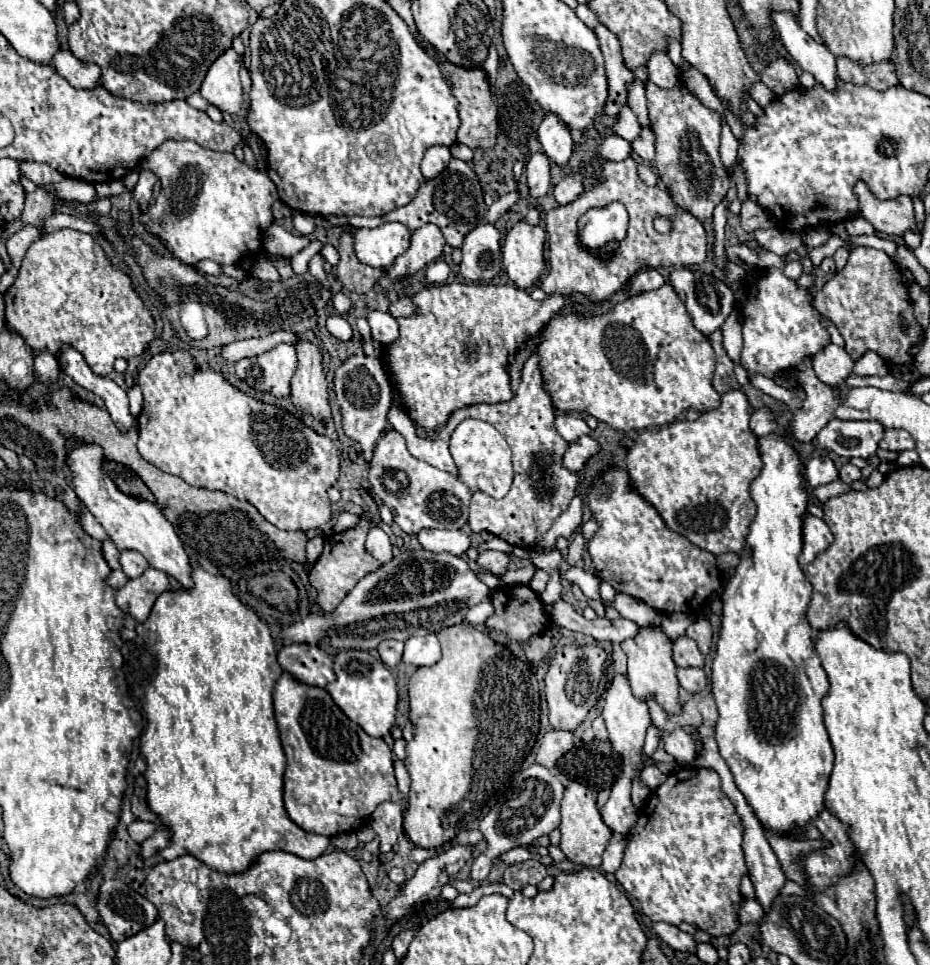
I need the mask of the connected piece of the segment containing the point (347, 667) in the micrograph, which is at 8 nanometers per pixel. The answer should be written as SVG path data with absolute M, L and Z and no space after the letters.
M340 650L334 658L336 680L326 686L340 710L372 738L384 738L396 720L396 678L390 668L364 650Z

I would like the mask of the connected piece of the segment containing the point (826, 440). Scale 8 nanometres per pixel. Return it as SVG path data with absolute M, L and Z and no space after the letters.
M832 418L816 436L818 446L844 458L870 458L878 450L884 426L874 420L838 420Z

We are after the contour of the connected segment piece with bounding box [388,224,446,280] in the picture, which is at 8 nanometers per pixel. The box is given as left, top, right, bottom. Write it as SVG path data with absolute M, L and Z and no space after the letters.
M426 224L418 230L414 230L410 248L402 256L396 258L392 268L388 268L390 278L396 280L396 278L402 278L408 274L416 274L420 268L424 268L426 264L430 264L442 256L444 244L446 244L446 240L444 240L440 228L434 224Z

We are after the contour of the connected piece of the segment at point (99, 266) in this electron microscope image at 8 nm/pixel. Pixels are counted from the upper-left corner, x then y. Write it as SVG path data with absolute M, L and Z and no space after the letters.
M64 228L54 234L46 234L38 242L34 242L22 260L14 284L4 294L4 302L6 328L20 334L34 356L44 350L52 356L58 356L62 346L70 346L84 356L90 370L94 370L94 374L98 376L108 376L116 358L128 360L132 356L138 356L154 340L152 314L144 306L140 296L132 290L130 278L124 272L112 268L104 250L90 234L78 230Z

